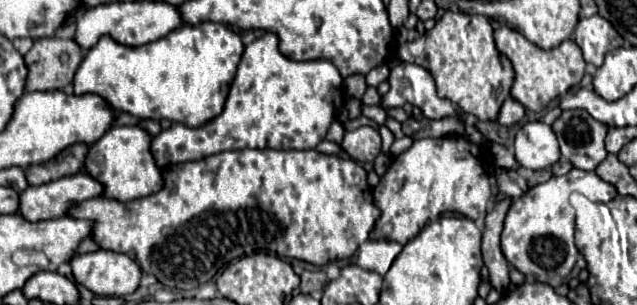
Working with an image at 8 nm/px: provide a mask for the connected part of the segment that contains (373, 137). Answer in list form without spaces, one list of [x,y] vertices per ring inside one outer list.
[[[359,127],[355,131],[345,131],[341,147],[351,159],[359,163],[375,161],[375,157],[381,153],[381,135],[379,131],[371,127]]]

